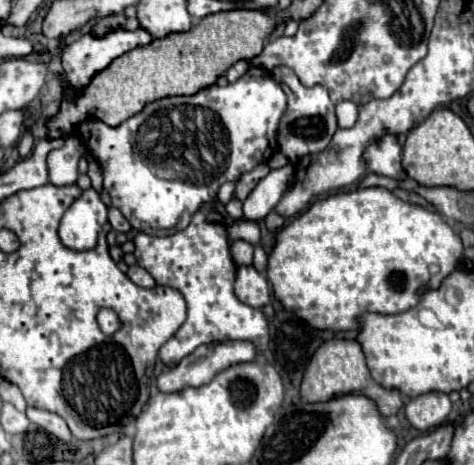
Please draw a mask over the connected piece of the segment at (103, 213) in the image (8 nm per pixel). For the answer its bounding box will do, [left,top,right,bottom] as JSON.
[59,188,107,250]

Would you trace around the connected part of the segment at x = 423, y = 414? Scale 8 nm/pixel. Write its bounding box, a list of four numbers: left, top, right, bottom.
[405,392,451,432]

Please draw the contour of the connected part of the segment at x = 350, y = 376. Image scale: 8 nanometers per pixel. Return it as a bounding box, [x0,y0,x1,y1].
[299,340,403,418]

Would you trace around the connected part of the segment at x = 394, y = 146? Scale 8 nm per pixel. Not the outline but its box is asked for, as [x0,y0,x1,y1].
[365,136,407,180]

